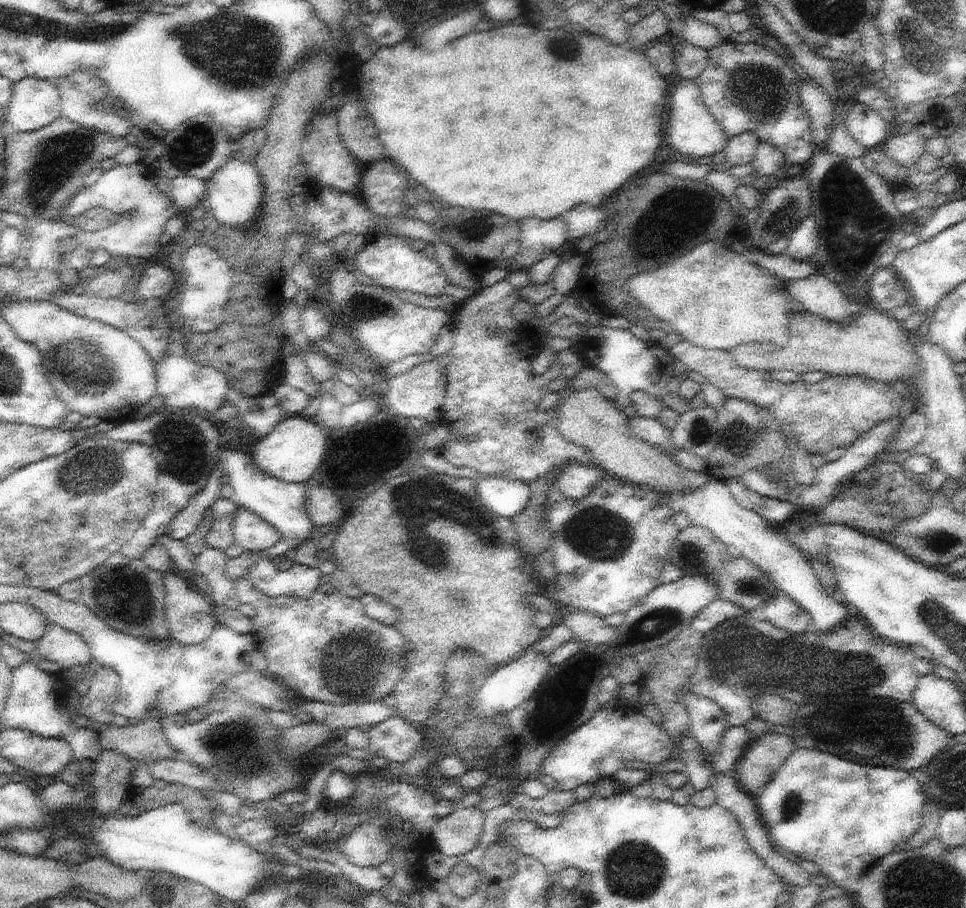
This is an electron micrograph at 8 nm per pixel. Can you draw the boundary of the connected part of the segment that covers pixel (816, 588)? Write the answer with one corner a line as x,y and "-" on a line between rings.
710,475
704,489
672,495
670,502
674,513
683,511
696,527
708,528
713,536
767,573
775,590
787,595
810,614
810,629
814,632
825,634
845,626
850,614
849,606
826,593
810,565
808,555
796,543
791,542
782,528
768,523
760,514
740,507
726,481
717,480

